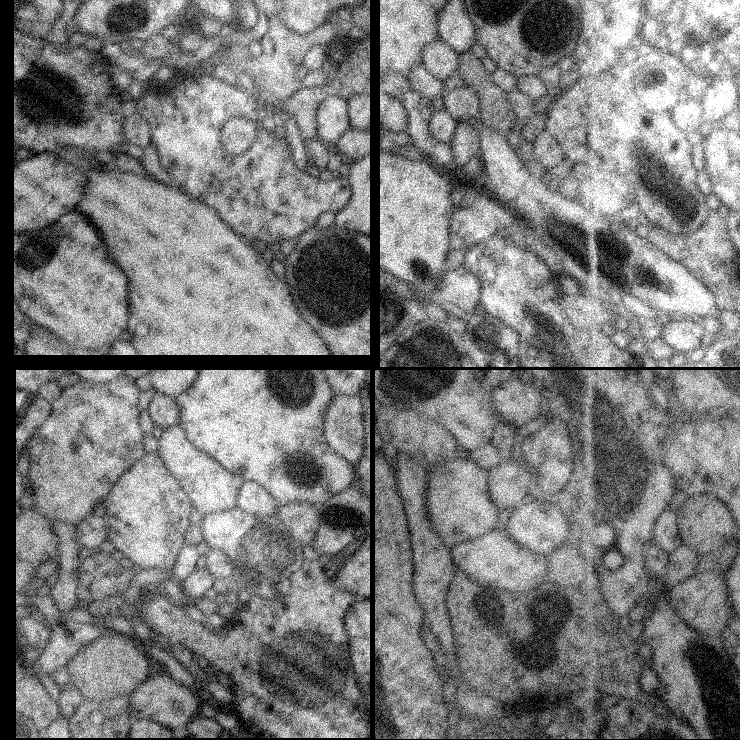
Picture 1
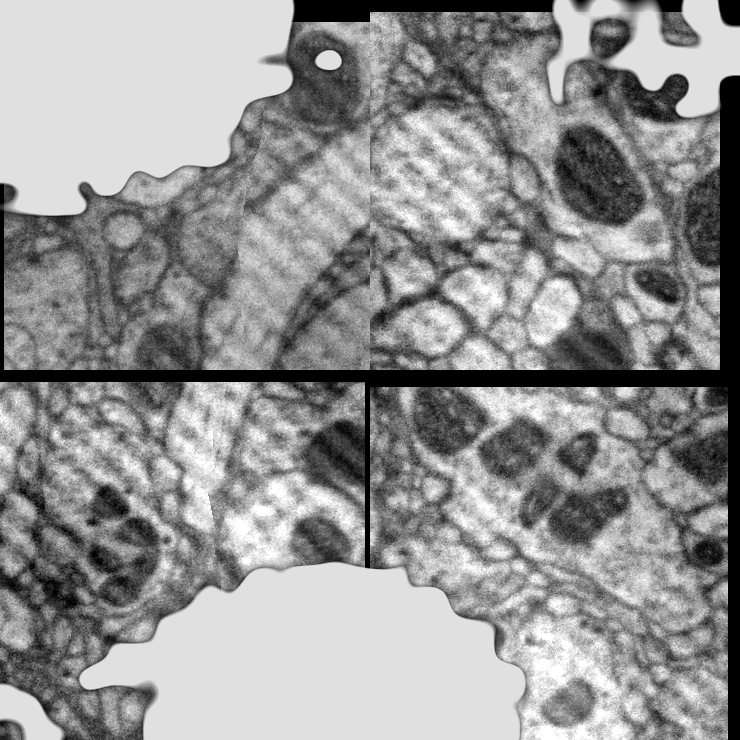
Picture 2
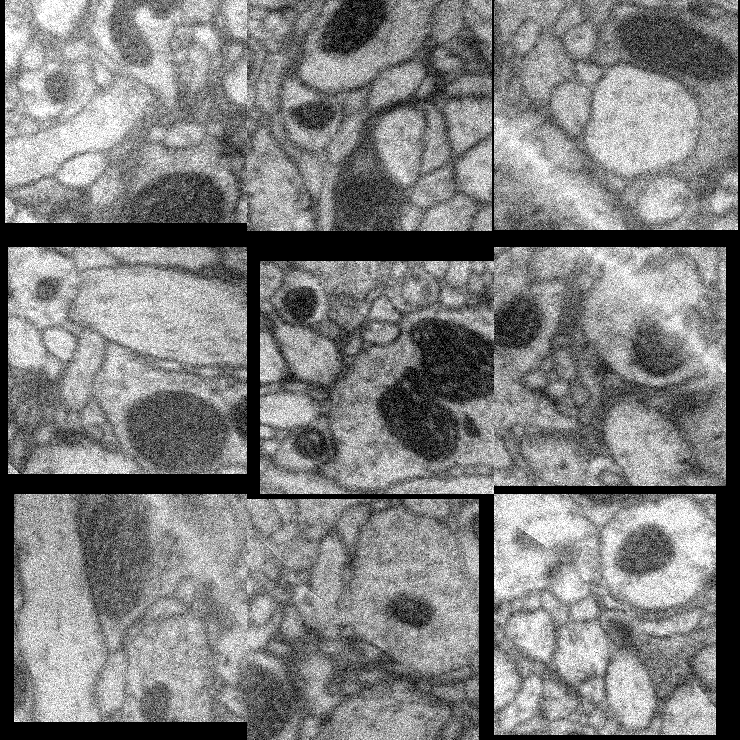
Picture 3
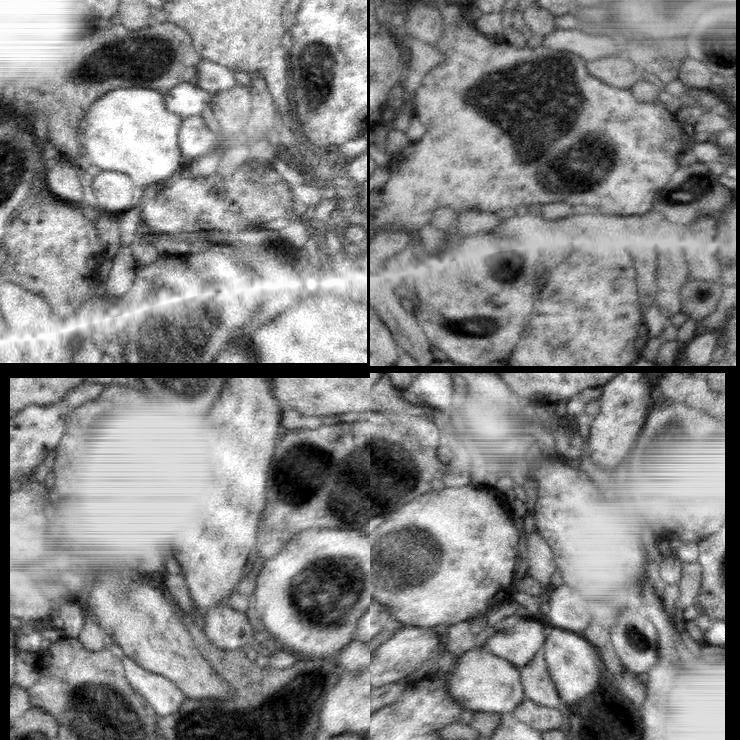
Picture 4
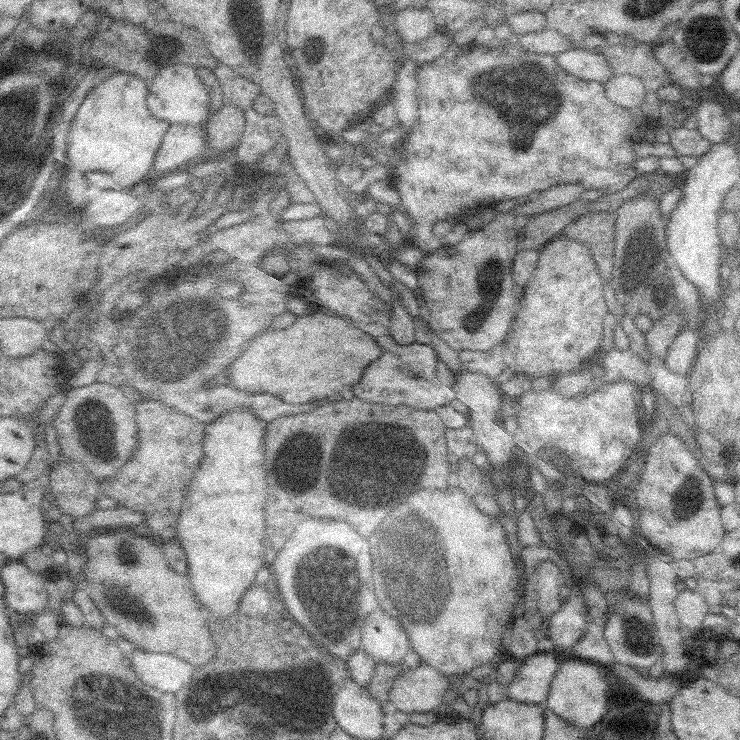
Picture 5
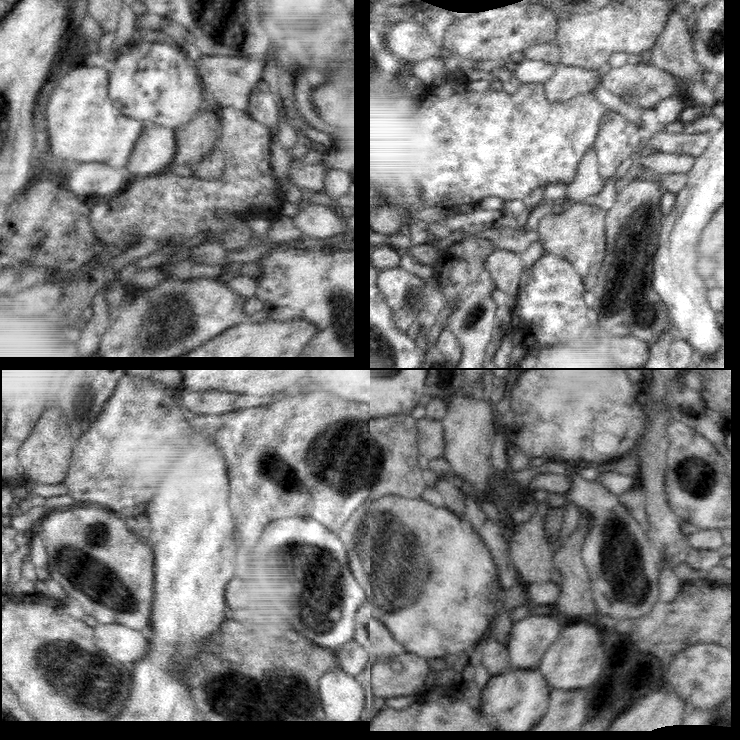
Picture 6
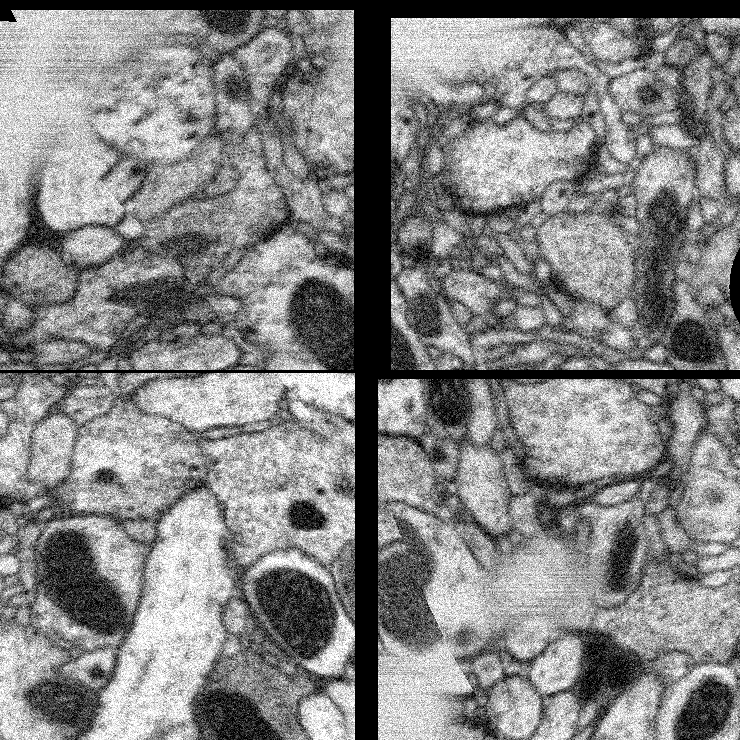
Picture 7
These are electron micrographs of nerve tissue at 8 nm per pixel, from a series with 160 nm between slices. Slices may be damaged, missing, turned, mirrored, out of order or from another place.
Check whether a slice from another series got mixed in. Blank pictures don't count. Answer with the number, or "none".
1

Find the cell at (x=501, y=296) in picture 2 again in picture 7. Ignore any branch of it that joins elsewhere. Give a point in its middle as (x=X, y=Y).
(x=530, y=637)

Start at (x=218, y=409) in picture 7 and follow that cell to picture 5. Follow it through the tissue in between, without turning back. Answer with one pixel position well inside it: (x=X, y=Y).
(x=326, y=354)

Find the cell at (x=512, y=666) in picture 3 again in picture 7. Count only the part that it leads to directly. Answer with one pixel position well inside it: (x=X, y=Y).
(x=512, y=705)

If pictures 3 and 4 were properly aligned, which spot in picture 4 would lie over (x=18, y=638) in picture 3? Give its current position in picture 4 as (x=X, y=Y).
(x=291, y=419)

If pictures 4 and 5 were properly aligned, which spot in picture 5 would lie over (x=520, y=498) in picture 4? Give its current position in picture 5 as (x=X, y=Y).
(x=523, y=511)

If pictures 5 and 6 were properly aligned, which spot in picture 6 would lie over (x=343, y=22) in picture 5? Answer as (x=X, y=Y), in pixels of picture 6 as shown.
(x=331, y=9)

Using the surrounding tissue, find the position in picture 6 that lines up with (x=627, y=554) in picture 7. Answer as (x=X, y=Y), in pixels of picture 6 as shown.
(x=628, y=547)

